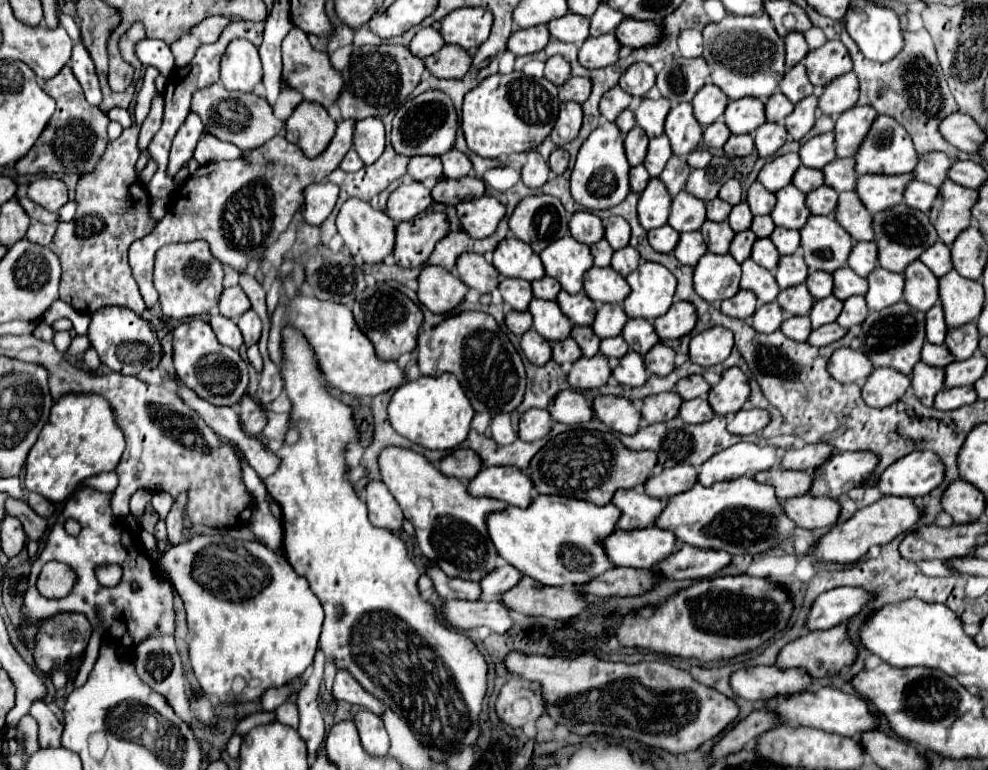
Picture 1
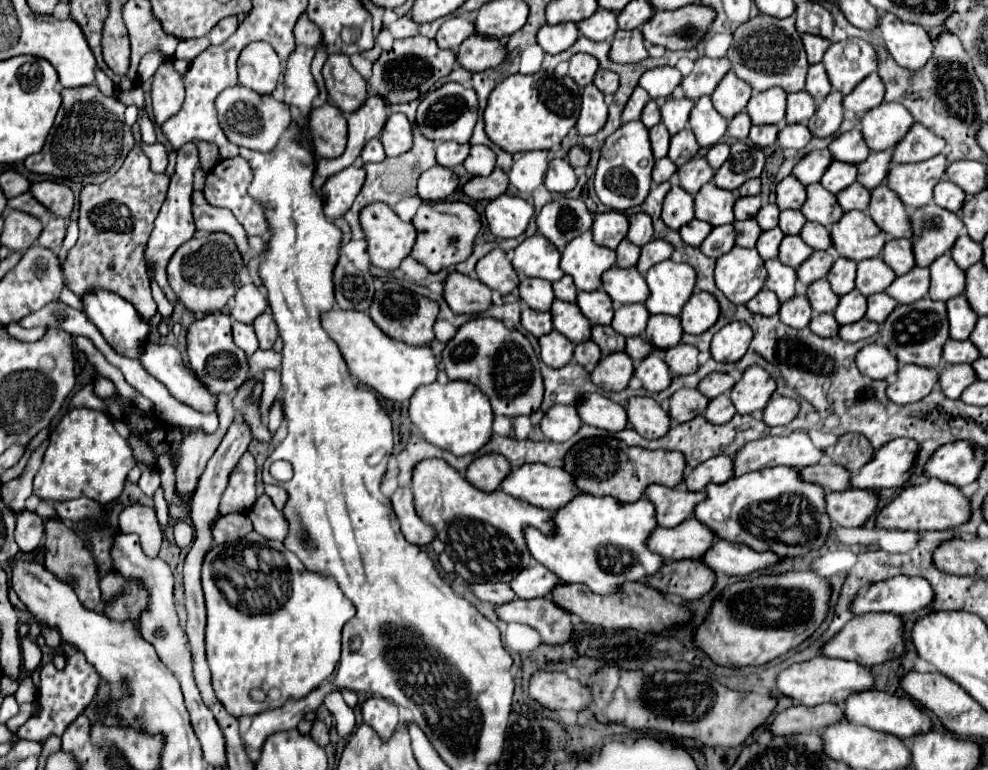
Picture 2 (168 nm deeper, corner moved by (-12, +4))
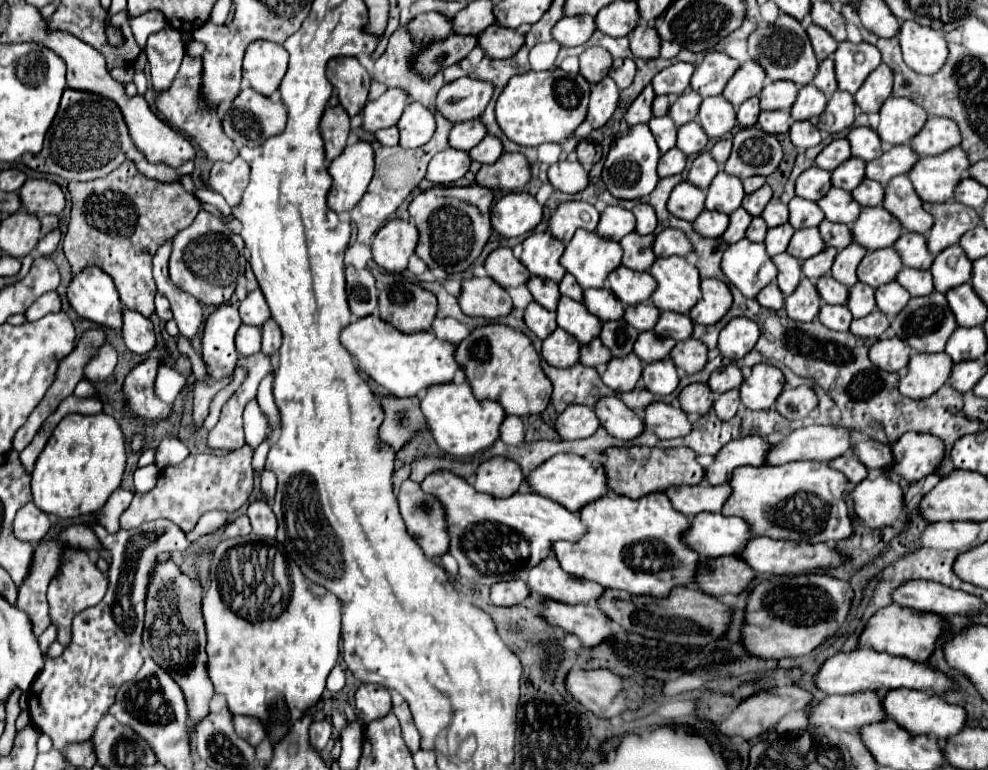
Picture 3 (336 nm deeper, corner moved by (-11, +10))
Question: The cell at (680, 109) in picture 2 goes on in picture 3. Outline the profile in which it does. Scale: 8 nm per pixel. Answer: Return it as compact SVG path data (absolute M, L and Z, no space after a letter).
M695 91L683 93L683 95L679 95L677 101L669 107L669 113L667 113L667 115L673 119L673 123L675 123L677 127L681 127L681 125L685 125L687 121L697 119L697 109L699 109L699 103L701 103L701 101L703 101L701 95L697 95Z

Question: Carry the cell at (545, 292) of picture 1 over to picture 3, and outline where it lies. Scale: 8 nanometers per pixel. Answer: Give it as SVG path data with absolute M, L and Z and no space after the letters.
M565 273L565 277L559 283L559 289L563 295L567 295L575 301L583 301L583 289L579 287L579 283L575 283L575 277L571 273Z

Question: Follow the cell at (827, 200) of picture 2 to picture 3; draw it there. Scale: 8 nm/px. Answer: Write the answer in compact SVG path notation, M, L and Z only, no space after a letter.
M831 187L831 191L827 191L817 201L817 205L829 221L847 223L847 225L851 225L859 217L859 211L861 211L859 203L855 203L855 199L851 199L851 195L847 191L835 189L835 187Z

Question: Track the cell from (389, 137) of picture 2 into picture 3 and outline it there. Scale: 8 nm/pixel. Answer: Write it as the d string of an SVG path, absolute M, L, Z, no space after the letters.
M409 103L397 121L397 127L401 147L419 147L431 139L435 131L435 117L421 103Z

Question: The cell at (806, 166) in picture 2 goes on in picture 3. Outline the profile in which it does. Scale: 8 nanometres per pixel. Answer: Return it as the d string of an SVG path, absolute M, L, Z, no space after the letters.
M835 139L815 157L815 165L825 171L833 171L837 165L841 165L849 157L851 157L851 147L847 139Z

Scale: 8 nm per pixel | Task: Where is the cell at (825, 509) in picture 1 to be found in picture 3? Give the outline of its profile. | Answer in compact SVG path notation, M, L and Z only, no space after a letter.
M885 473L877 479L863 479L855 489L847 491L843 499L849 517L871 529L891 525L903 511L903 489Z

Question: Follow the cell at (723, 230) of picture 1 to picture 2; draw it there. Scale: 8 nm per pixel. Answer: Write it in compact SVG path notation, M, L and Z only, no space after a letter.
M748 219L748 221L734 221L734 227L736 227L736 245L740 247L754 247L762 229L760 225L756 225L754 219Z

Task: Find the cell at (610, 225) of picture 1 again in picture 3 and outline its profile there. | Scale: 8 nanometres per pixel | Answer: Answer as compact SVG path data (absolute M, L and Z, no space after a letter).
M637 203L633 207L633 215L637 217L637 227L635 231L639 235L651 235L655 231L655 225L657 225L657 217L655 217L655 211L651 205L647 203Z

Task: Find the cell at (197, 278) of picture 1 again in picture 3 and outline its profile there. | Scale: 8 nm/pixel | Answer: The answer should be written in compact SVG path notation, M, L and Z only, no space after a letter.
M199 211L195 223L173 237L173 253L169 259L171 281L203 305L223 305L235 291L237 279L245 273L245 245L221 219L207 211Z

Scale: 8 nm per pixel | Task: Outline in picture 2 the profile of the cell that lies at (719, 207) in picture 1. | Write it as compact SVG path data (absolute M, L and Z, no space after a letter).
M754 195L754 197L740 197L734 205L734 215L738 221L746 221L746 219L752 219L756 217L756 213L760 211L762 207L762 197L760 195Z

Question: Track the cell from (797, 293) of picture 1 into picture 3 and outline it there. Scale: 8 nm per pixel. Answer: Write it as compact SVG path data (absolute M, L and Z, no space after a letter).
M831 275L819 277L815 287L819 291L819 297L829 305L843 305L847 301L849 289L845 285L841 285L839 281L835 281Z

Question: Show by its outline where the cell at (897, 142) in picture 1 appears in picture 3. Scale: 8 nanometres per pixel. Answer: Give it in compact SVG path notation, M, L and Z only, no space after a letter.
M931 115L919 135L911 139L911 149L919 157L943 153L955 145L959 145L959 129L955 127L955 121L935 115Z

